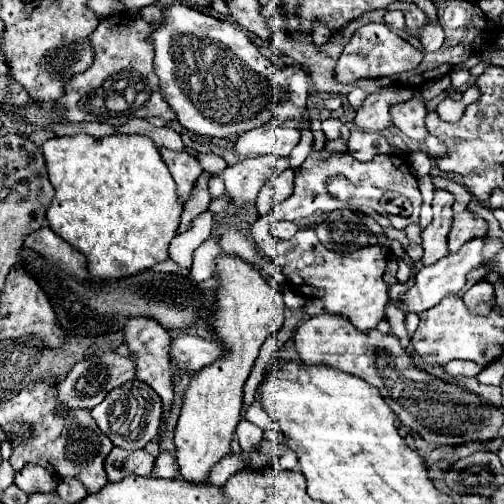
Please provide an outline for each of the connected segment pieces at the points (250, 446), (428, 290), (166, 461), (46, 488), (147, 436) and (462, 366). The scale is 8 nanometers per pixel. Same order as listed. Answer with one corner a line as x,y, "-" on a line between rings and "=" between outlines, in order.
242,420
236,428
236,436
238,436
238,442
240,442
240,448
246,452
246,454
252,454
258,450
258,444
262,440
262,430
256,428
254,424
250,424
248,420
=
470,240
468,244
462,246
462,250
460,250
458,254
450,254
450,256
442,258
440,262
436,262
436,264
432,264
432,266
424,266
424,268
416,274
414,286
408,288
406,292
402,292
402,294
398,296
398,302
402,304
400,310
402,310
404,314
410,314
410,312
422,314
422,312
426,312
428,308
436,306
444,296
448,296
448,294
458,294
458,292
464,288
464,284
466,284
466,274
468,274
472,268
476,268
476,266
482,264
482,246
484,246
484,240
=
162,452
162,454
156,456
154,470
152,470
152,474
156,478
174,478
176,470
178,470
178,464
176,464
176,456
174,454
=
28,464
28,466
24,466
20,472
16,472
14,484
16,484
20,490
24,490
26,494
52,492
52,490
56,490
56,478
54,478
48,470
40,468
40,466
36,466
36,464
=
134,378
128,384
110,390
106,400
92,408
92,418
114,446
124,450
140,450
158,436
162,422
162,400
148,384
=
454,360
454,362
448,362
448,364
446,364
446,370
448,370
448,374
452,374
452,376
478,376
484,368
480,368
478,364
472,364
472,362

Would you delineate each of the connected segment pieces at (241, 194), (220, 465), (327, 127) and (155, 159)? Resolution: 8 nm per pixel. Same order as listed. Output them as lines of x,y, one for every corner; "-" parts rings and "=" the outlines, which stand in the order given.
260,156
246,158
236,166
228,166
222,172
226,192
236,200
236,204
248,204
258,198
260,188
278,172
290,168
288,158
280,156
=
224,456
220,462
216,462
216,466
212,466
212,472
208,476
208,482
212,482
214,486
224,486
226,480
236,474
238,470
242,470
242,462
240,456
232,458
232,456
=
326,118
322,122
322,130
326,134
326,142
332,142
332,140
340,138
340,126
342,126
342,122
340,120
332,120
332,118
=
74,134
64,138
50,138
42,146
48,178
56,196
46,212
50,228
62,236
72,248
88,260
88,272
94,278
110,280
142,272
144,266
154,266
168,260
170,240
180,226
184,204
176,196
176,184
164,166
164,160
146,134
112,134
100,140
88,134

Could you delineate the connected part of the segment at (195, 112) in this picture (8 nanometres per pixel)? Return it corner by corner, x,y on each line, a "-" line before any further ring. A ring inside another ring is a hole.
176,2
164,8
164,20
148,38
154,44
160,94
186,130
210,138
232,138
274,118
276,122
294,118
300,126
308,98
308,74
294,66
278,70
234,22

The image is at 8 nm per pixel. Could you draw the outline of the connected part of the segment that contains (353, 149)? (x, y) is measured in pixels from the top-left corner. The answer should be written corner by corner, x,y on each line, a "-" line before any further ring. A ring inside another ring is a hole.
354,128
346,140
348,154
354,156
360,162
368,162
378,154
392,154
390,144
382,134
376,132
362,132
360,128

